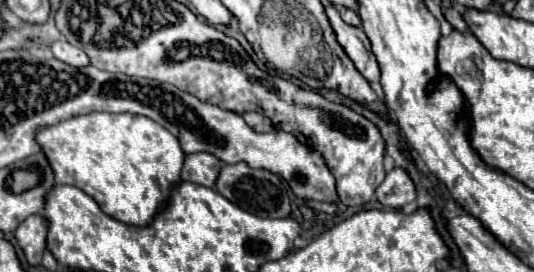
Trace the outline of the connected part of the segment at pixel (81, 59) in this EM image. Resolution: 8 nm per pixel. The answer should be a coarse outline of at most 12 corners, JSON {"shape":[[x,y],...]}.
{"shape":[[68,42],[50,46],[58,60],[70,66],[88,66],[88,56]]}

